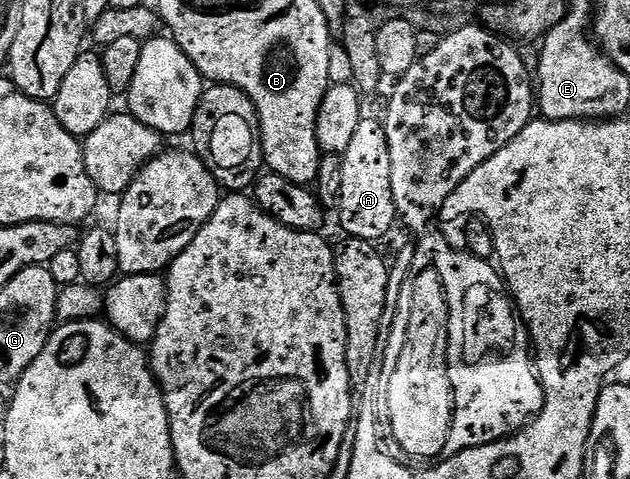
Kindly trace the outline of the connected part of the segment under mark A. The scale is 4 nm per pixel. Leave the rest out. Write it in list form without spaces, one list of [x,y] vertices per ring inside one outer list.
[[[362,118],[341,157],[342,184],[336,204],[338,219],[349,238],[379,241],[393,229],[398,219],[398,210],[392,201],[392,157],[388,157],[388,137],[383,120]]]

